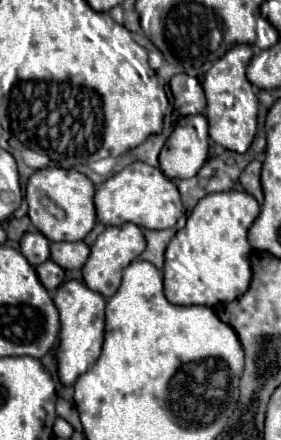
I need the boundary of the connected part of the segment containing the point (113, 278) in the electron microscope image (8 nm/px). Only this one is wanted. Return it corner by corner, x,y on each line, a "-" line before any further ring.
123,224
123,226
109,226
105,228
95,244
91,246
91,254
83,266
83,278
85,278
85,284
99,292
105,300
109,300
119,284
121,284
121,276
123,276
123,270
129,266
131,260
135,260
141,252
145,250
145,238
143,238
143,232
139,226
135,224

